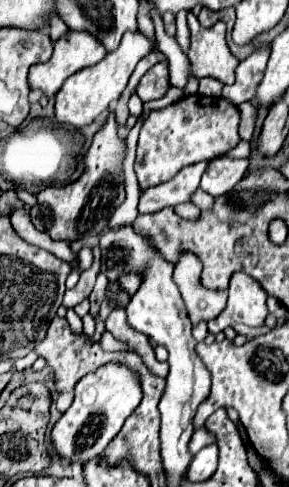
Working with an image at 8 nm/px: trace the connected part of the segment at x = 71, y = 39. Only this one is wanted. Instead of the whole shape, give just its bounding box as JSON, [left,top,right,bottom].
[28,32,106,98]

